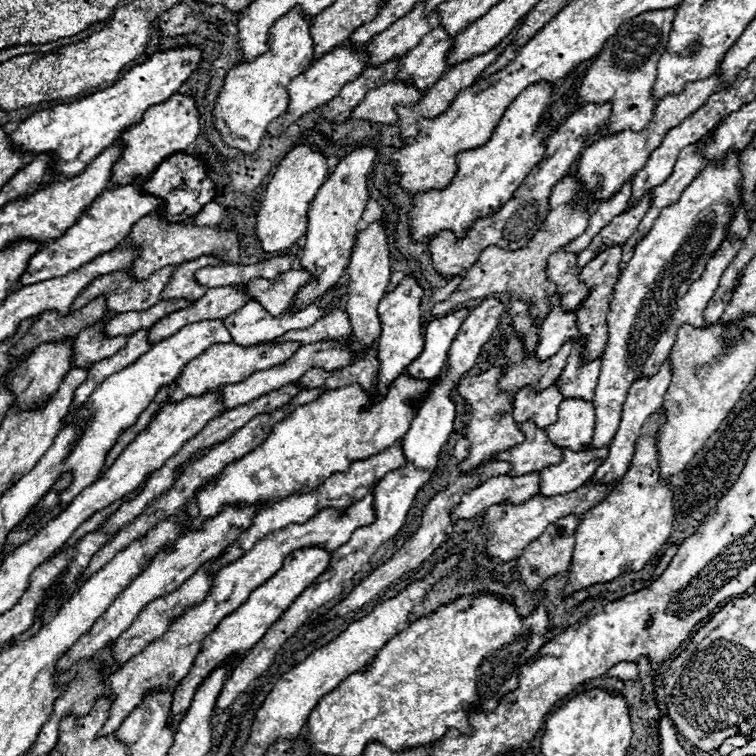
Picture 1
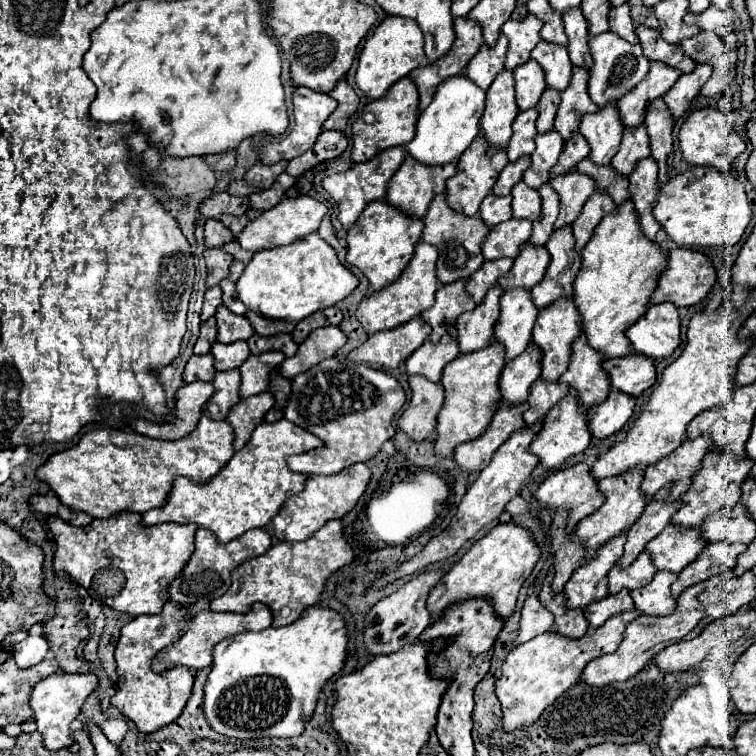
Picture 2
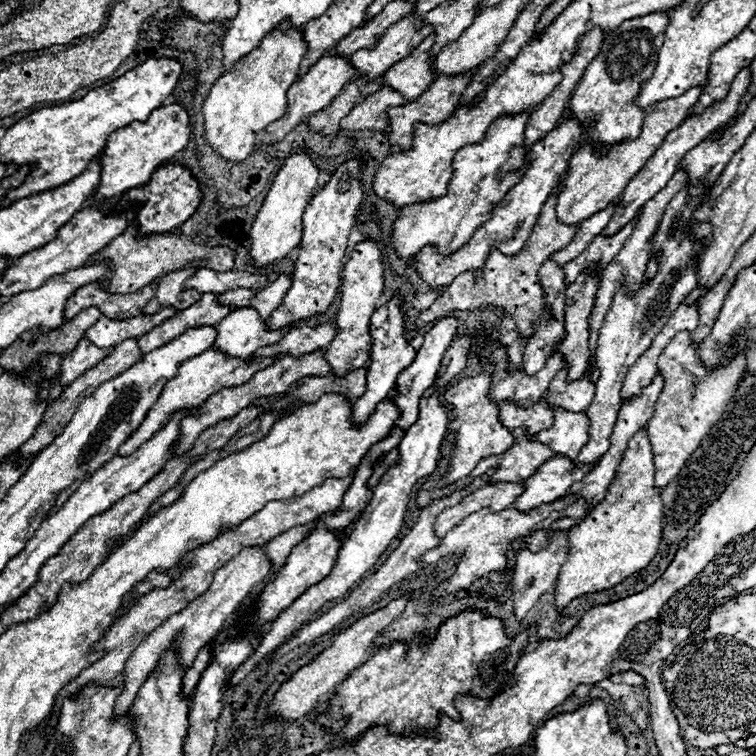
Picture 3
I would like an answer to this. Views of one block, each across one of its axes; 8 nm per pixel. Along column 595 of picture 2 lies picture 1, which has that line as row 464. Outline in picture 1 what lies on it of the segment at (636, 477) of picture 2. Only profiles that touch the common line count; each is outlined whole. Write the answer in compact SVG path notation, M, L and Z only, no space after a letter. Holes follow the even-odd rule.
M524 422L520 426L522 426L522 432L526 434L526 442L522 442L522 446L514 446L494 456L498 460L508 460L512 464L510 476L540 472L546 466L562 462L564 458L562 448L556 446L542 428L538 428L534 422Z

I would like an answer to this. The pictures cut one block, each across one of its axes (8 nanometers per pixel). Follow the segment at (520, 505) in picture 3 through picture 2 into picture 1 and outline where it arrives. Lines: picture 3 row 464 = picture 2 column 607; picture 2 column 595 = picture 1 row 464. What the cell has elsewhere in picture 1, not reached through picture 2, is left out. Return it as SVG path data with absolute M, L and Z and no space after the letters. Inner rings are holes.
M584 446L582 450L576 452L564 448L564 460L540 472L540 494L556 496L580 488L588 478L594 476L596 468L606 458L608 458L608 446L602 448Z

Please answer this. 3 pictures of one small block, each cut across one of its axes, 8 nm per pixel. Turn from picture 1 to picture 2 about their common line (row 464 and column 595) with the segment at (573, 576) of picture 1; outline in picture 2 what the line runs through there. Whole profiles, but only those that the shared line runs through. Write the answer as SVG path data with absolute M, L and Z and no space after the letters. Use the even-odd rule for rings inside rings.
M638 610L614 614L612 618L608 618L608 622L604 622L604 626L600 626L600 630L590 630L582 638L568 638L556 632L544 632L516 646L506 656L502 664L502 676L496 680L496 696L502 702L504 728L510 732L536 722L538 716L558 696L562 696L570 686L574 686L580 680L580 674L588 662L604 654L610 654L620 646L626 626L638 616Z

